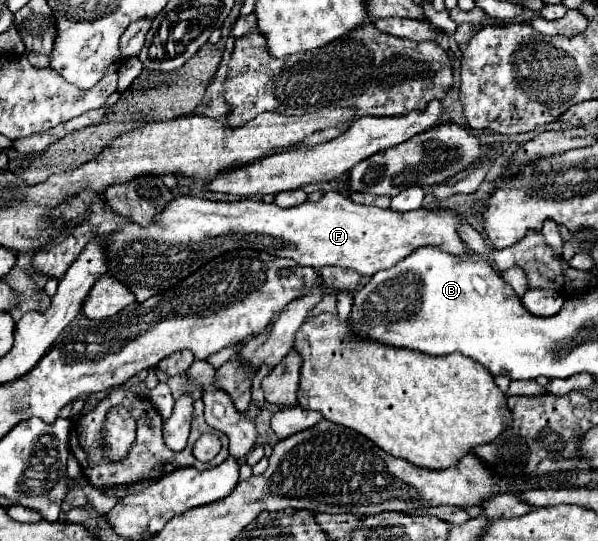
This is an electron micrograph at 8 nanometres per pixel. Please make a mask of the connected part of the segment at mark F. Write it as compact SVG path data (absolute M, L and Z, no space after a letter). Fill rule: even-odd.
M84 190L78 198L70 198L70 202L58 210L58 216L76 222L84 232L70 232L62 242L58 242L58 246L38 252L32 266L38 272L60 280L74 258L82 252L82 246L86 246L88 234L110 234L108 272L124 282L136 294L138 302L168 290L210 258L234 248L258 248L274 256L292 258L300 266L312 266L316 270L322 266L350 268L364 278L372 278L376 272L396 266L400 260L424 246L440 248L456 258L470 258L474 254L458 234L458 224L464 220L464 214L456 210L418 208L410 212L394 212L354 204L340 192L326 192L320 202L304 202L294 208L280 208L254 198L212 202L180 196L176 202L166 206L164 214L160 214L148 228L142 228L130 222L130 218L122 218L120 214L114 214L114 210L104 208L98 194Z

